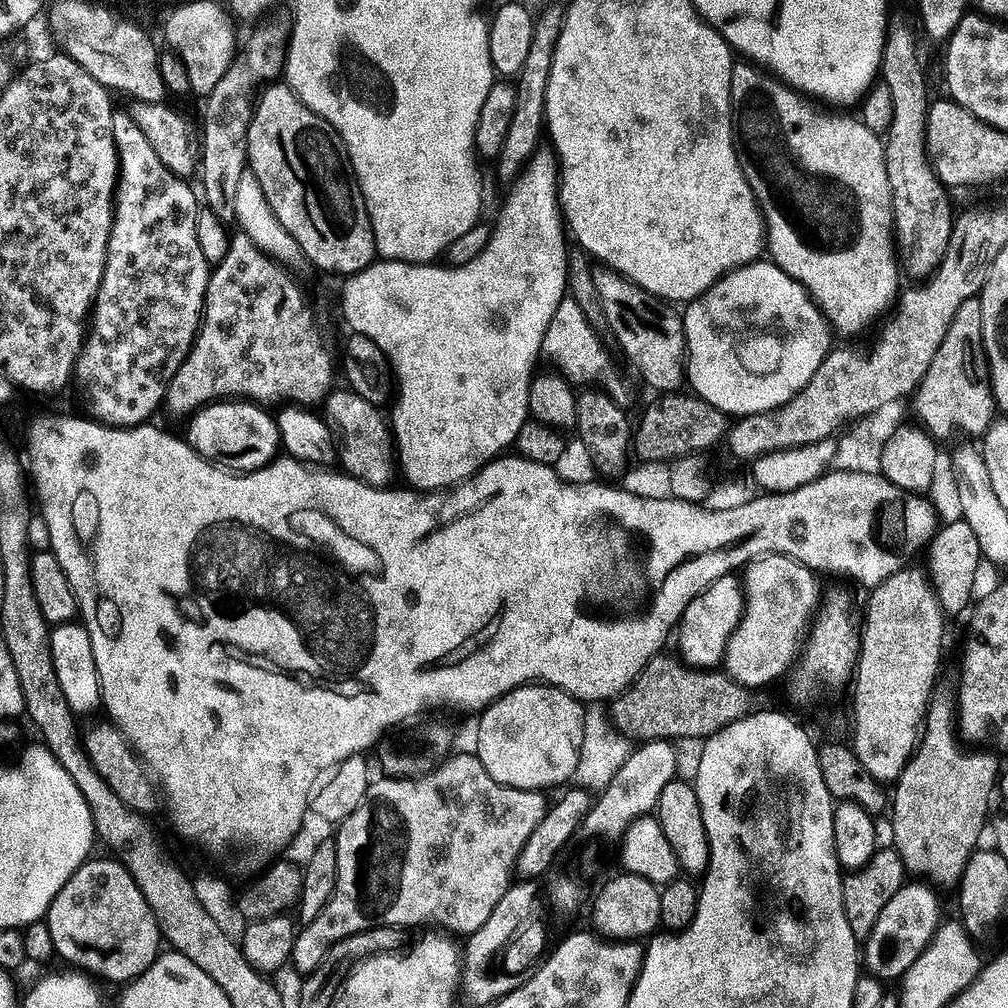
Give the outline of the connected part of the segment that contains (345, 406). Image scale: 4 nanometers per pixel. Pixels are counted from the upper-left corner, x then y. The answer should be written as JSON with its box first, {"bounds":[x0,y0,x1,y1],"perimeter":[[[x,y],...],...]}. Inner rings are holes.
{"bounds":[323,388,396,488],"perimeter":[[[348,388],[329,393],[323,407],[323,415],[327,428],[331,430],[332,441],[335,444],[337,461],[341,469],[372,488],[389,487],[390,480],[396,475],[394,458],[394,444],[384,418],[377,408],[361,393]],[[392,459],[392,460],[391,460]],[[343,466],[343,467],[342,467]]]}

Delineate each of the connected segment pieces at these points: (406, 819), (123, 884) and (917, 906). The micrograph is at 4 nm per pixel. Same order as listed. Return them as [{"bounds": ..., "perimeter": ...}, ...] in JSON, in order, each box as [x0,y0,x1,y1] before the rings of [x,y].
[{"bounds":[291,754,550,972],"perimeter":[[[475,754],[453,755],[429,776],[372,782],[364,804],[339,825],[340,833],[334,836],[338,850],[336,893],[314,922],[299,929],[291,958],[296,971],[315,972],[336,943],[379,925],[411,930],[415,924],[432,924],[428,926],[439,926],[460,938],[482,930],[494,914],[494,906],[502,902],[502,894],[512,887],[516,863],[530,842],[530,834],[548,813],[550,800],[546,797],[544,792],[527,792],[494,782]]]},{"bounds":[46,858,162,986],"perimeter":[[[116,858],[96,859],[89,859],[62,886],[46,923],[54,937],[56,956],[68,963],[65,965],[101,981],[127,986],[156,964],[162,954],[162,935],[154,910],[131,873]]]},{"bounds":[862,882,941,982],"perimeter":[[[908,882],[902,890],[898,890],[898,894],[894,894],[894,898],[890,898],[890,906],[882,910],[878,926],[874,926],[870,938],[862,944],[862,964],[867,975],[881,982],[900,982],[904,979],[914,962],[932,945],[932,939],[941,928],[939,894],[931,883]]]}]

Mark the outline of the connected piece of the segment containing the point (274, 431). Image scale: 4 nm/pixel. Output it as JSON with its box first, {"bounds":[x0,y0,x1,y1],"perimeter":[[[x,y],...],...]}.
{"bounds":[186,399,282,474],"perimeter":[[[243,399],[206,404],[191,417],[192,425],[188,428],[186,439],[192,449],[210,464],[237,474],[256,472],[271,464],[282,452],[280,431],[273,413],[268,412],[271,411]]]}

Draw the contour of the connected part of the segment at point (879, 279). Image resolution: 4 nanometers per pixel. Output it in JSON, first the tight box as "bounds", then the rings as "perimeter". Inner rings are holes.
{"bounds":[732,62,902,336],"perimeter":[[[751,62],[740,63],[737,63],[732,69],[732,123],[734,125],[736,155],[740,157],[742,170],[750,182],[756,201],[760,203],[761,212],[764,213],[767,251],[770,256],[772,252],[771,259],[782,271],[790,274],[790,278],[797,280],[810,293],[812,301],[823,310],[828,323],[832,325],[839,335],[841,332],[844,336],[856,336],[859,332],[866,331],[879,316],[885,315],[884,317],[887,317],[902,292],[902,287],[900,288],[902,272],[898,267],[897,251],[895,254],[892,246],[892,236],[894,237],[894,197],[890,174],[888,173],[885,141],[876,136],[874,130],[870,130],[864,125],[863,119],[856,117],[855,120],[854,117],[848,116],[852,114],[845,114],[840,110],[829,110],[827,107],[821,106],[817,101],[805,96],[804,93],[796,91],[789,84],[785,84],[771,71]]]}

